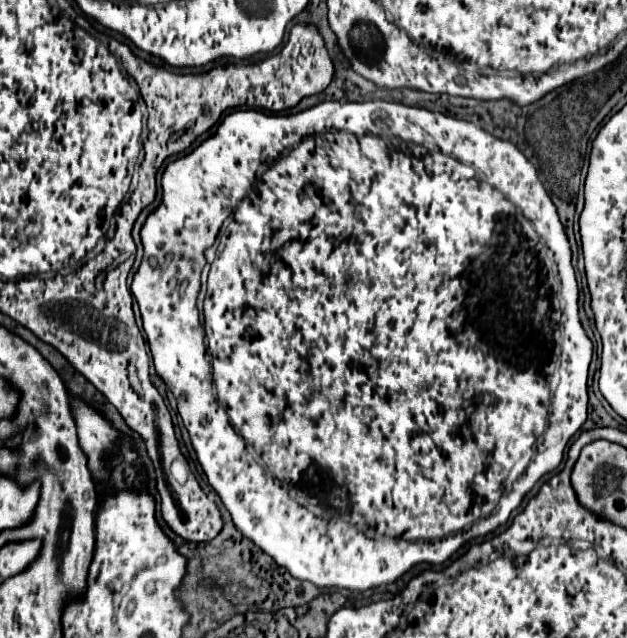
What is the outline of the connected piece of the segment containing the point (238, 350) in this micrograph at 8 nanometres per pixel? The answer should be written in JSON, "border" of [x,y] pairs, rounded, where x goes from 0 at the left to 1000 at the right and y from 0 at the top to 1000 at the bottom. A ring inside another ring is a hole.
{"border":[[[614,157],[512,160],[458,182],[378,172],[359,182],[346,207],[308,238],[266,257],[257,288],[260,313],[223,364],[231,401],[209,445],[244,567],[250,571],[250,586],[282,624],[282,643],[301,674],[314,721],[375,824],[445,887],[458,890],[461,900],[512,922],[585,925],[630,912],[662,884],[707,884],[751,843],[774,840],[805,821],[850,759],[895,727],[907,687],[936,658],[936,586],[946,539],[923,502],[923,451],[906,371],[853,260],[821,226],[783,213],[754,191]],[[853,342],[866,342],[866,354],[856,354]],[[359,345],[388,348],[388,398],[378,398],[378,404],[372,404],[372,398],[352,398],[352,404],[340,408],[333,423],[324,483],[330,542],[340,561],[333,596],[327,592],[333,574],[321,574],[321,567],[333,567],[333,561],[311,470],[317,461],[317,433],[327,417],[327,392],[340,386],[343,367]],[[266,398],[282,404],[279,429],[250,426]],[[266,436],[282,436],[279,455],[266,448]],[[410,436],[429,436],[429,451],[419,448],[423,455],[413,467],[407,464],[407,455],[416,451],[416,445],[410,445],[416,439]],[[872,580],[880,585],[872,588]]]}

